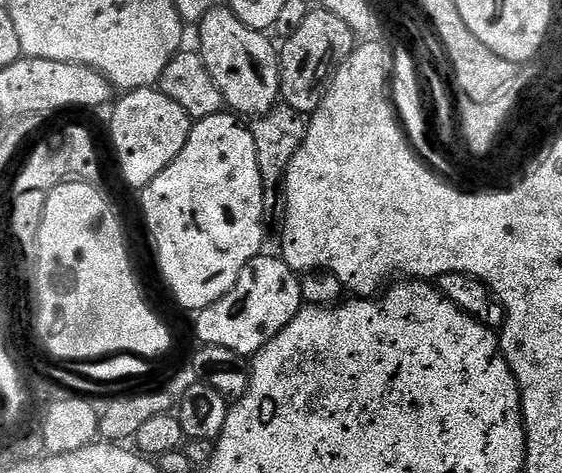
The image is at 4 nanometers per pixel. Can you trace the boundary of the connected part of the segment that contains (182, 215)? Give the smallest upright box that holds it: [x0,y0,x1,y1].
[140,110,267,314]

